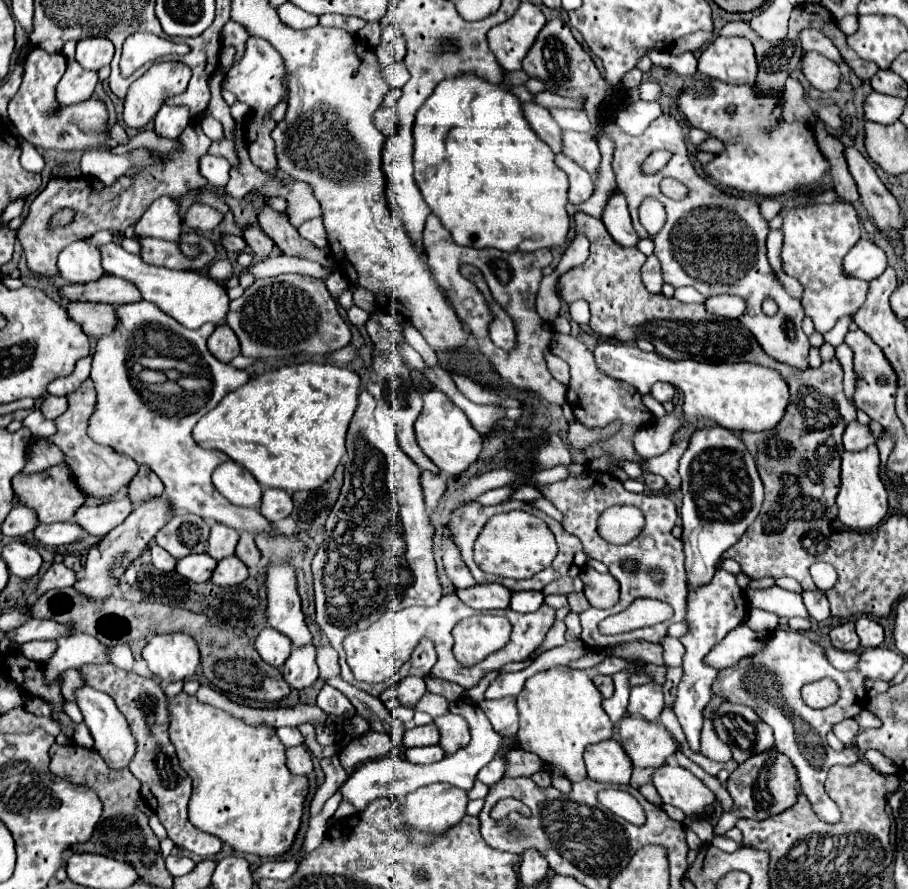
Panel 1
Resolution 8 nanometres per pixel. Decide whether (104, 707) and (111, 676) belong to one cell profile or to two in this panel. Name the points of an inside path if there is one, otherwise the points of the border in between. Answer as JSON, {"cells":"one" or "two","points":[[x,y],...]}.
{"cells":"two","points":[[87,685],[111,696],[118,710],[128,719],[132,734],[134,734],[137,740],[137,752],[131,765],[129,765],[129,769]]}

